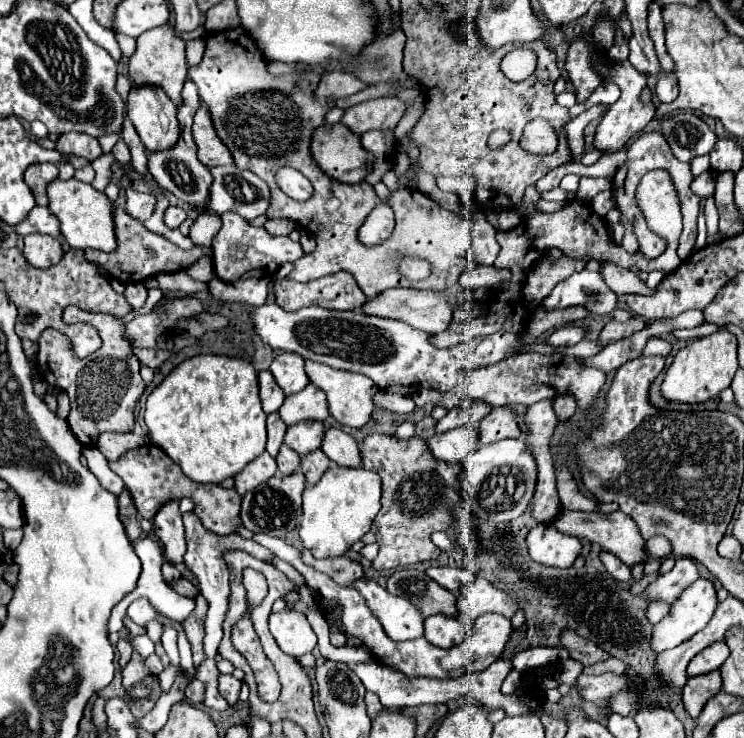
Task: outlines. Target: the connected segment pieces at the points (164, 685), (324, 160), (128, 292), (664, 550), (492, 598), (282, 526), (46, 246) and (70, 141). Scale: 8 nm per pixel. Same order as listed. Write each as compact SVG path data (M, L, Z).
M169 665L166 667L162 673L158 675L159 680L160 680L160 687L164 693L168 693L169 690L171 689L171 686L175 680L175 678L179 675L180 677L185 676L184 670L182 670L180 674L176 673L178 672L177 667L174 665Z
M342 122L324 124L324 126L316 128L312 134L310 148L312 148L314 160L318 162L322 172L328 174L332 180L338 180L342 184L358 184L370 172L370 164L372 164L370 152L366 152L366 148L362 148L360 136L354 136L354 132L350 132L350 128L346 128Z
M142 282L140 284L128 284L126 290L124 290L124 296L126 296L126 300L130 302L131 306L140 308L144 304L144 300L146 300L146 288L144 288Z
M654 536L646 542L646 554L648 558L668 558L672 552L670 548L670 542L664 538L664 536Z
M476 578L474 582L464 584L460 588L456 606L458 614L468 620L476 620L486 612L496 612L506 618L512 618L514 612L518 610L516 600L512 600L508 592L490 584L486 578Z
M294 472L288 476L276 474L270 480L266 480L264 484L260 484L254 490L250 490L248 494L244 494L242 514L240 514L244 528L248 528L252 532L262 532L268 536L284 538L288 532L292 532L300 524L304 486L306 486L306 478L302 476L302 472Z
M30 234L24 238L24 250L26 260L36 268L50 268L62 260L62 246L52 236L44 234Z
M68 132L56 140L56 150L62 156L62 162L68 162L70 156L86 158L88 162L96 160L102 154L98 138L88 136L84 132Z

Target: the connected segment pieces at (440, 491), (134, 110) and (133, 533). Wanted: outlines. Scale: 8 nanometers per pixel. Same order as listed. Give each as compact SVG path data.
M370 434L364 438L360 454L364 468L378 472L382 478L382 508L374 518L370 532L362 537L365 544L380 546L372 568L392 570L436 560L440 550L432 544L430 534L448 530L454 522L454 504L460 504L460 494L454 484L458 482L460 464L442 464L442 460L434 460L430 448L426 448L426 440L420 436L402 440L388 434Z
M132 88L128 94L128 118L150 154L170 150L178 142L176 106L160 88Z
M122 490L122 494L118 496L118 510L120 510L122 524L126 528L126 536L134 542L142 534L142 528L140 528L140 520L138 520L138 512L134 508L134 502L130 500L130 492Z

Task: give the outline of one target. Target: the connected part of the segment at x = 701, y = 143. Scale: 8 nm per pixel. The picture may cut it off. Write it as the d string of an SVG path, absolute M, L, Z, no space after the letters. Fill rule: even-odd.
M674 112L660 122L660 132L670 144L674 156L692 162L696 156L708 154L716 144L716 134L694 112Z

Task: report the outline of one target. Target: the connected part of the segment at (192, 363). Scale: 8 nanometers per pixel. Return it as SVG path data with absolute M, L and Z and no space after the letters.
M198 354L180 362L146 400L148 438L194 482L220 484L264 452L266 412L260 406L256 370L244 358Z

